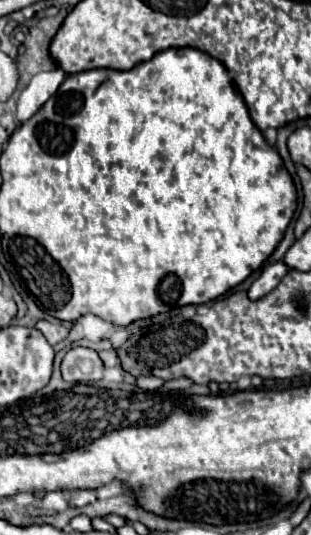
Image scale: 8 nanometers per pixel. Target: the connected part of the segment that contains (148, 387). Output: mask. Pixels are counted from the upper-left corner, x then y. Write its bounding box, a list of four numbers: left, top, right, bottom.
[136,375,164,391]

